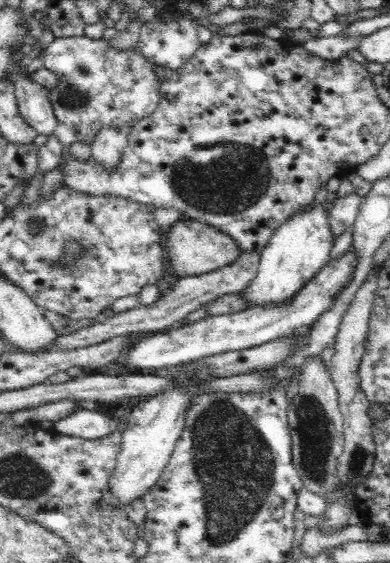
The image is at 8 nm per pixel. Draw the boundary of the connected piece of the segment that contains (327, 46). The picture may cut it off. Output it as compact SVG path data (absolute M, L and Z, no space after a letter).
M339 34L327 37L314 37L301 42L300 45L302 48L305 48L306 52L314 56L320 56L326 60L337 60L344 56L346 52L357 48L361 38L362 36L360 38L357 36L348 38Z

